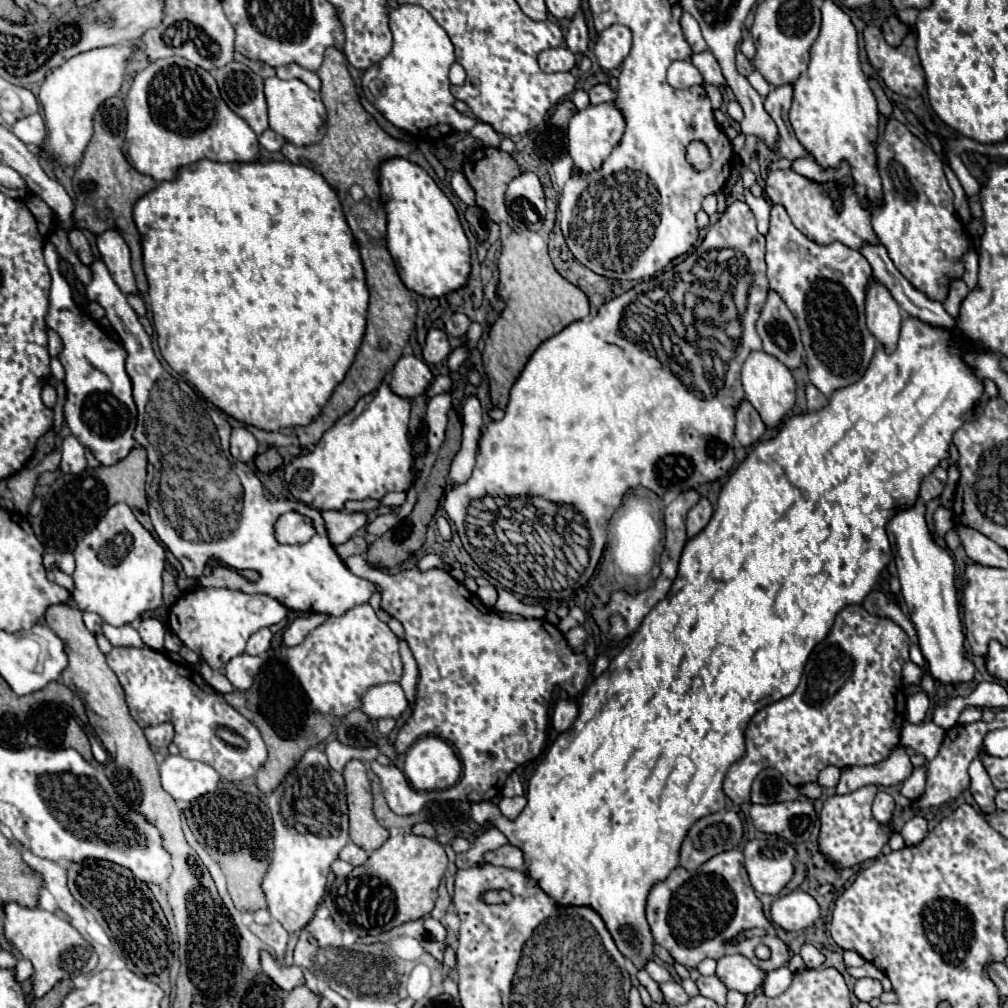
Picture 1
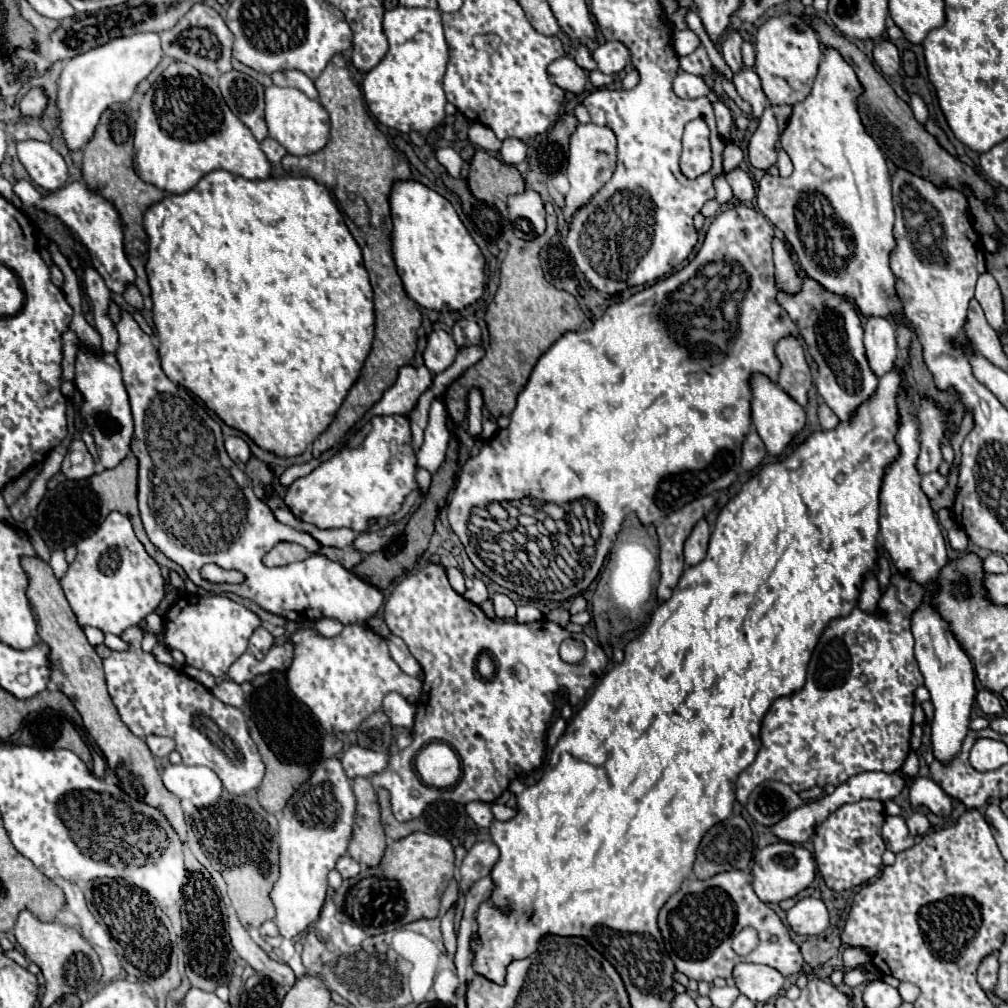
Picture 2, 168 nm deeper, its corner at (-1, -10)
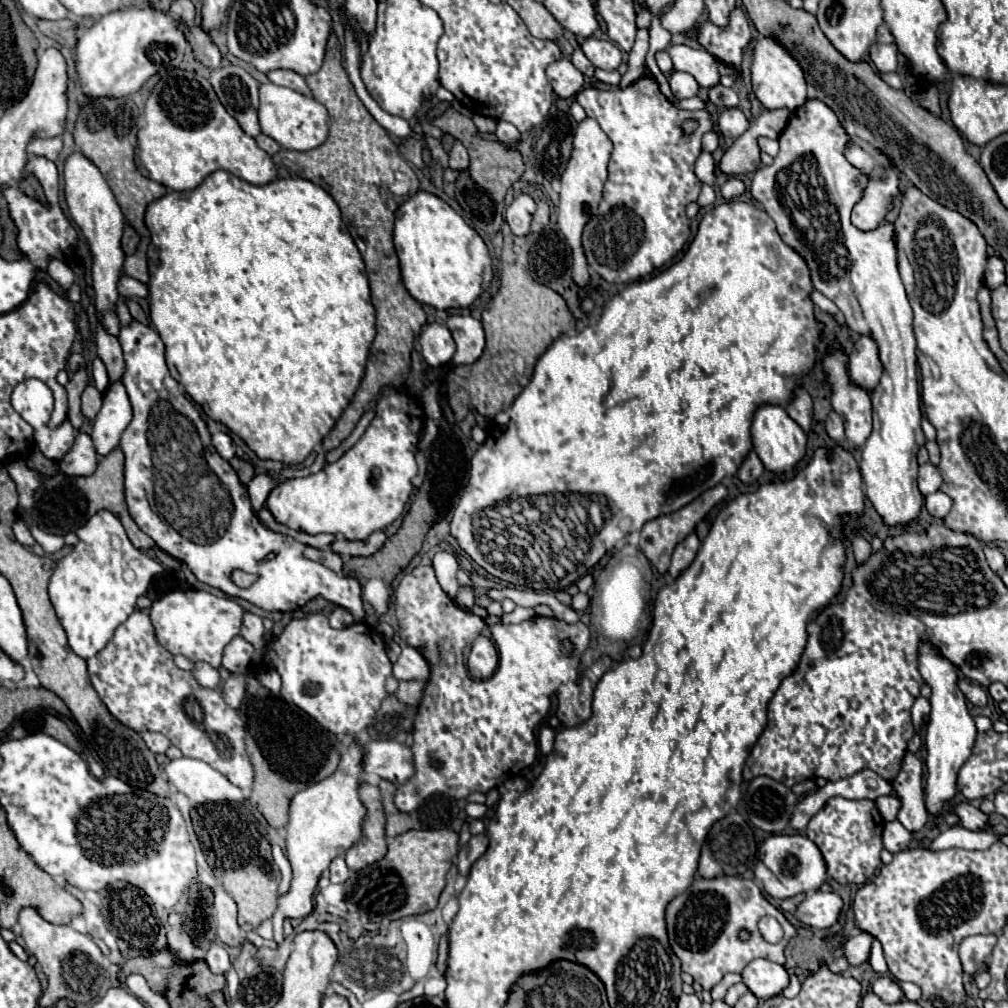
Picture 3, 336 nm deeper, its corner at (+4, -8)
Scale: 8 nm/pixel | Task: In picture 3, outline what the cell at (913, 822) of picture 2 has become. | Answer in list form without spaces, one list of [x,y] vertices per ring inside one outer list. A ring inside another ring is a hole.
[[[907,751],[903,757],[901,773],[891,785],[901,801],[901,809],[897,813],[899,823],[907,831],[919,831],[929,819],[923,801],[923,763]]]

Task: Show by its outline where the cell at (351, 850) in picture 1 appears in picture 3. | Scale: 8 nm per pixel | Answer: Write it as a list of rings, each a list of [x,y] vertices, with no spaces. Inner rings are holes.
[[[343,857],[333,859],[329,865],[329,871],[331,871],[331,883],[343,883],[349,877],[349,869],[347,869]]]

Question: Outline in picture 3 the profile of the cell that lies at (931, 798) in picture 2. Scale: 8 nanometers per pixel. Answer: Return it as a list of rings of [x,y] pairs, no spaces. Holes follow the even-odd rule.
[[[959,803],[955,805],[955,813],[959,815],[961,819],[961,825],[969,831],[979,831],[979,829],[987,829],[987,821],[989,821],[989,815],[983,813],[981,809],[969,805],[969,803]]]

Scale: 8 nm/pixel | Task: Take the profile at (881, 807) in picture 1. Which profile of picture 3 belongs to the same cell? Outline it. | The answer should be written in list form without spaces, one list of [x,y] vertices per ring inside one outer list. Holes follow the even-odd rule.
[[[899,821],[885,823],[885,829],[883,829],[883,845],[885,845],[887,851],[899,853],[899,851],[907,849],[909,843],[911,843],[911,833]]]

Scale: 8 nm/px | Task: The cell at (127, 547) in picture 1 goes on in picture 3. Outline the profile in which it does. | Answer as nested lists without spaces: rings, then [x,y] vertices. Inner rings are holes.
[[[97,511],[75,533],[79,537],[79,543],[73,547],[69,555],[65,555],[57,563],[57,569],[53,571],[51,581],[49,581],[49,597],[57,613],[57,619],[67,633],[69,647],[79,657],[89,659],[97,655],[109,643],[109,639],[113,637],[113,631],[133,613],[137,597],[147,593],[151,579],[163,573],[163,565],[151,559],[149,555],[145,555],[143,551],[139,551],[137,547],[133,547],[133,543],[125,535],[125,529],[121,527],[121,521],[109,511]]]

